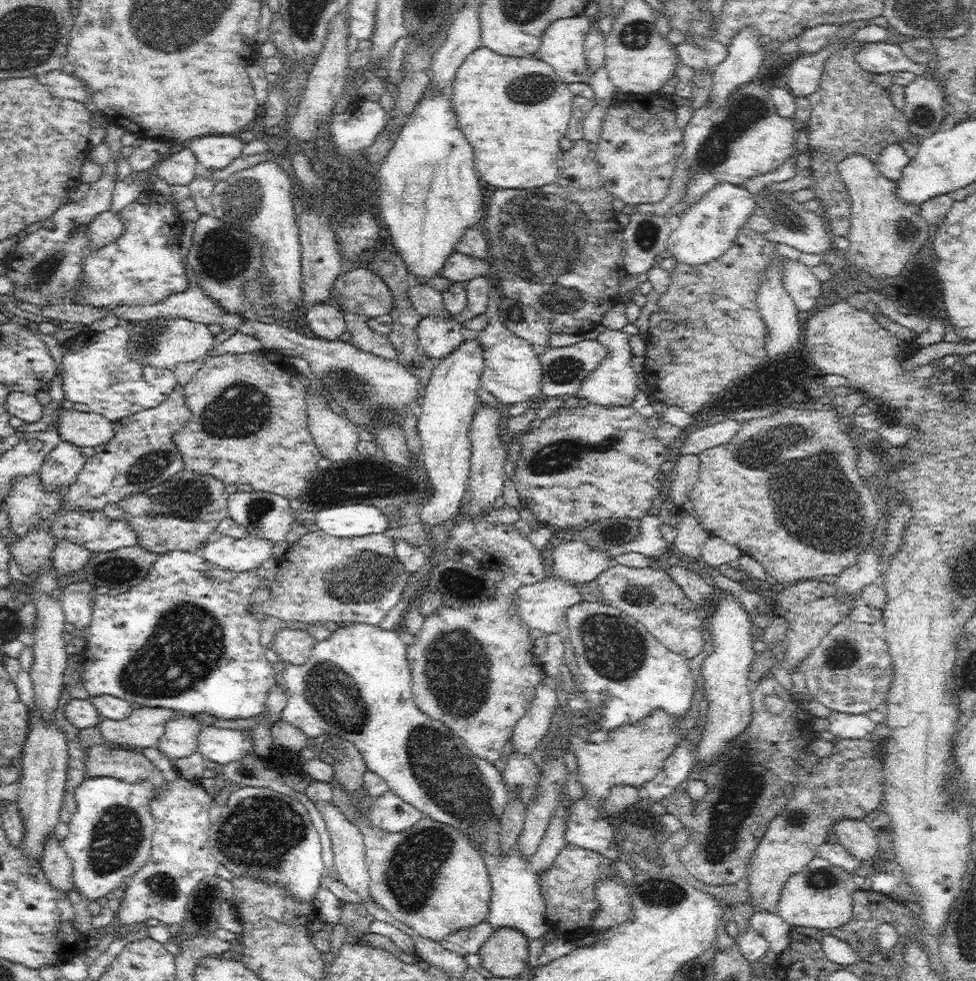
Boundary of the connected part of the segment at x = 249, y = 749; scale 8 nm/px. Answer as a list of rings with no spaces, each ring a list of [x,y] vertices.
[[[214,725],[202,727],[198,737],[197,751],[202,754],[203,758],[218,762],[221,766],[243,759],[246,755],[254,754],[256,757],[260,757],[254,752],[253,738],[250,730],[217,728]]]

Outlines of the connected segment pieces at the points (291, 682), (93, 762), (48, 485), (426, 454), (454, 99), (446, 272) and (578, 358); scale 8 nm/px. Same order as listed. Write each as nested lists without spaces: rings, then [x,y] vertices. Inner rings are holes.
[[[355,622],[348,623],[348,626],[338,627],[338,629],[335,630],[327,639],[315,642],[312,654],[304,664],[286,664],[286,666],[284,666],[284,673],[282,676],[287,688],[287,703],[284,710],[282,710],[281,719],[297,726],[311,741],[316,737],[321,736],[322,733],[332,733],[339,738],[350,741],[360,751],[362,759],[364,759],[364,765],[368,767],[368,770],[375,772],[378,776],[382,777],[388,783],[390,791],[398,795],[413,808],[428,815],[430,818],[448,824],[450,827],[454,827],[460,830],[460,832],[466,834],[466,837],[474,843],[474,847],[482,853],[484,864],[488,867],[488,878],[490,879],[492,890],[487,920],[495,929],[500,927],[510,927],[522,932],[522,935],[526,936],[528,940],[541,938],[548,931],[548,923],[546,920],[545,902],[541,893],[538,878],[539,874],[533,869],[533,866],[529,864],[529,859],[524,858],[519,854],[518,846],[514,846],[514,848],[510,848],[510,850],[504,850],[504,852],[501,852],[500,821],[502,820],[502,814],[505,812],[506,804],[508,804],[510,800],[509,790],[507,784],[504,782],[503,773],[498,771],[498,768],[496,768],[494,763],[474,756],[474,754],[470,752],[470,748],[464,744],[464,741],[459,736],[452,734],[450,729],[446,728],[444,724],[432,720],[431,716],[426,716],[426,714],[416,706],[415,700],[413,699],[413,693],[411,692],[412,674],[406,656],[407,641],[408,639],[397,634],[395,630],[385,630],[378,627],[378,625]]]
[[[94,744],[87,748],[86,776],[111,776],[118,780],[137,782],[147,780],[154,786],[162,786],[162,772],[144,755],[133,750],[109,748]]]
[[[62,441],[46,456],[39,468],[40,481],[46,491],[70,485],[75,482],[86,456],[80,451],[80,447]]]
[[[476,339],[464,340],[454,352],[436,360],[428,384],[420,398],[422,413],[417,420],[417,434],[422,448],[415,459],[425,469],[433,488],[432,497],[421,505],[420,519],[430,529],[443,526],[450,530],[463,516],[464,493],[469,488],[470,430],[474,412],[480,405],[476,391],[481,388],[480,375],[484,368],[483,350]]]
[[[481,46],[474,50],[470,56],[464,60],[464,63],[458,68],[455,80],[450,87],[450,101],[452,109],[456,111],[458,116],[458,124],[460,130],[464,132],[464,136],[468,138],[468,142],[474,148],[474,164],[476,164],[476,172],[480,176],[480,180],[484,180],[486,184],[490,184],[491,189],[532,189],[544,187],[544,184],[551,184],[558,177],[559,165],[558,158],[561,146],[559,142],[568,131],[569,122],[572,120],[572,92],[568,90],[568,84],[565,84],[560,76],[556,75],[551,64],[543,62],[541,59],[534,60],[532,56],[524,58],[516,58],[514,56],[500,56],[496,52],[491,52],[488,48]]]
[[[454,251],[444,262],[444,268],[440,270],[438,276],[464,283],[472,277],[487,276],[488,272],[490,272],[490,260],[478,259]]]
[[[584,338],[580,342],[564,348],[548,346],[546,352],[539,354],[543,372],[543,383],[541,386],[543,398],[568,398],[576,394],[580,390],[580,384],[598,368],[606,353],[606,348],[597,340],[587,340]]]

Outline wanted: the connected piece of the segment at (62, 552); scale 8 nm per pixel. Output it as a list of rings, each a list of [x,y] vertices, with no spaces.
[[[68,540],[58,541],[51,557],[54,561],[54,571],[58,577],[81,573],[93,555],[80,544],[74,544]]]

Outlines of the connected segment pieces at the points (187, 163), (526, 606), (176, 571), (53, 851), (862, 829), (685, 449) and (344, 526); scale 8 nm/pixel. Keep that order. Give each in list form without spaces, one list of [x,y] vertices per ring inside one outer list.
[[[190,147],[184,148],[170,157],[166,157],[157,166],[157,177],[168,185],[190,185],[195,175],[200,173],[198,159]]]
[[[549,574],[548,577],[536,584],[526,585],[516,592],[517,615],[530,630],[538,630],[540,634],[558,633],[560,620],[565,620],[566,611],[576,604],[580,604],[582,598],[578,586],[565,578],[558,578]]]
[[[203,548],[195,551],[174,550],[162,555],[158,555],[156,562],[152,566],[148,575],[136,587],[132,587],[125,593],[118,596],[109,596],[105,591],[98,591],[92,598],[92,618],[86,636],[87,647],[82,652],[81,661],[78,669],[81,672],[81,678],[84,689],[90,693],[90,696],[112,695],[129,703],[138,702],[142,707],[164,707],[184,714],[195,714],[206,712],[218,718],[250,718],[262,714],[265,709],[265,702],[271,688],[277,684],[276,661],[273,659],[269,649],[266,649],[260,643],[260,625],[261,621],[252,615],[249,607],[251,594],[262,587],[258,577],[257,570],[247,572],[228,571],[210,563],[204,559]]]
[[[55,833],[48,834],[44,842],[44,854],[39,865],[45,872],[49,883],[60,892],[69,892],[73,886],[73,868],[70,857],[63,851]]]
[[[844,818],[832,824],[831,829],[836,833],[839,843],[858,860],[872,860],[876,856],[881,839],[872,830],[867,819]]]
[[[726,417],[723,421],[701,427],[690,433],[680,447],[682,455],[698,455],[706,448],[714,448],[730,442],[730,439],[740,430],[741,422]]]
[[[346,504],[316,512],[315,526],[325,534],[339,538],[354,538],[382,534],[388,530],[388,518],[374,506]]]

